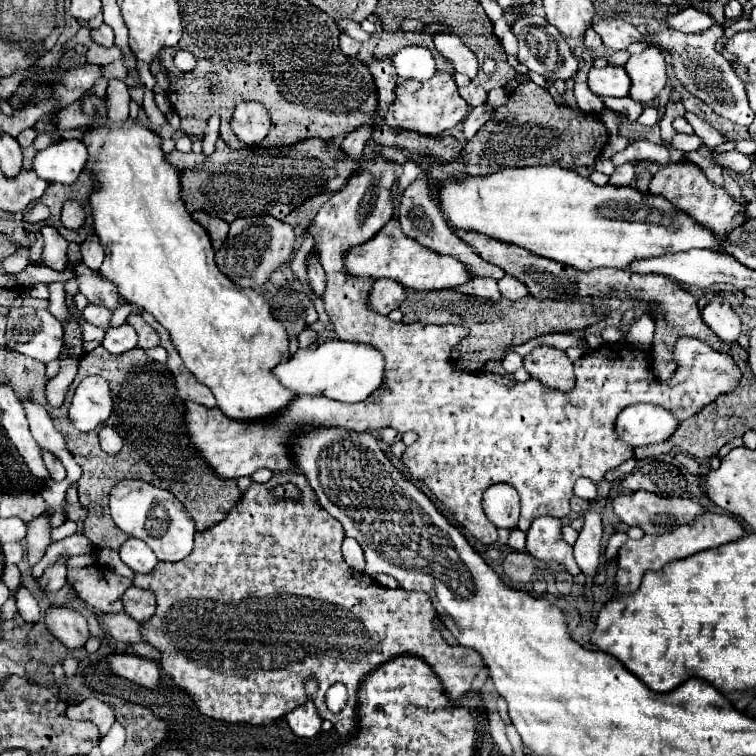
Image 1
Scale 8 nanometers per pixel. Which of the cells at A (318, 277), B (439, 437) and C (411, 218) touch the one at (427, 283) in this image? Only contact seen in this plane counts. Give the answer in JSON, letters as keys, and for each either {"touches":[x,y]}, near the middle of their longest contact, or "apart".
{"A":"apart","B":{"touches":[359,245]},"C":{"touches":[433,249]}}

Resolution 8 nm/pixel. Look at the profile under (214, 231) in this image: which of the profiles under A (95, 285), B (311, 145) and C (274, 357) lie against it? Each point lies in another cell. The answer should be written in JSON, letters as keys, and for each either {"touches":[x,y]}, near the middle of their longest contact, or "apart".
{"A":"apart","B":{"touches":[212,215]},"C":{"touches":[204,229]}}

